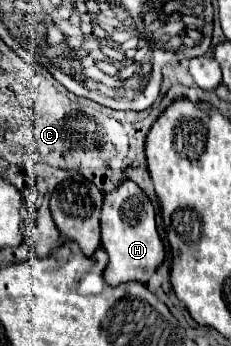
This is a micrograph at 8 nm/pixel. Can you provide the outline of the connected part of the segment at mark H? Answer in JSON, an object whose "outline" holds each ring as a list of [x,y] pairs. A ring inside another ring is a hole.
{"outline":[[[125,180],[115,190],[105,194],[101,210],[101,244],[109,254],[109,264],[103,272],[103,278],[111,286],[131,280],[145,284],[155,268],[163,262],[165,248],[157,234],[153,204],[135,182]]]}

